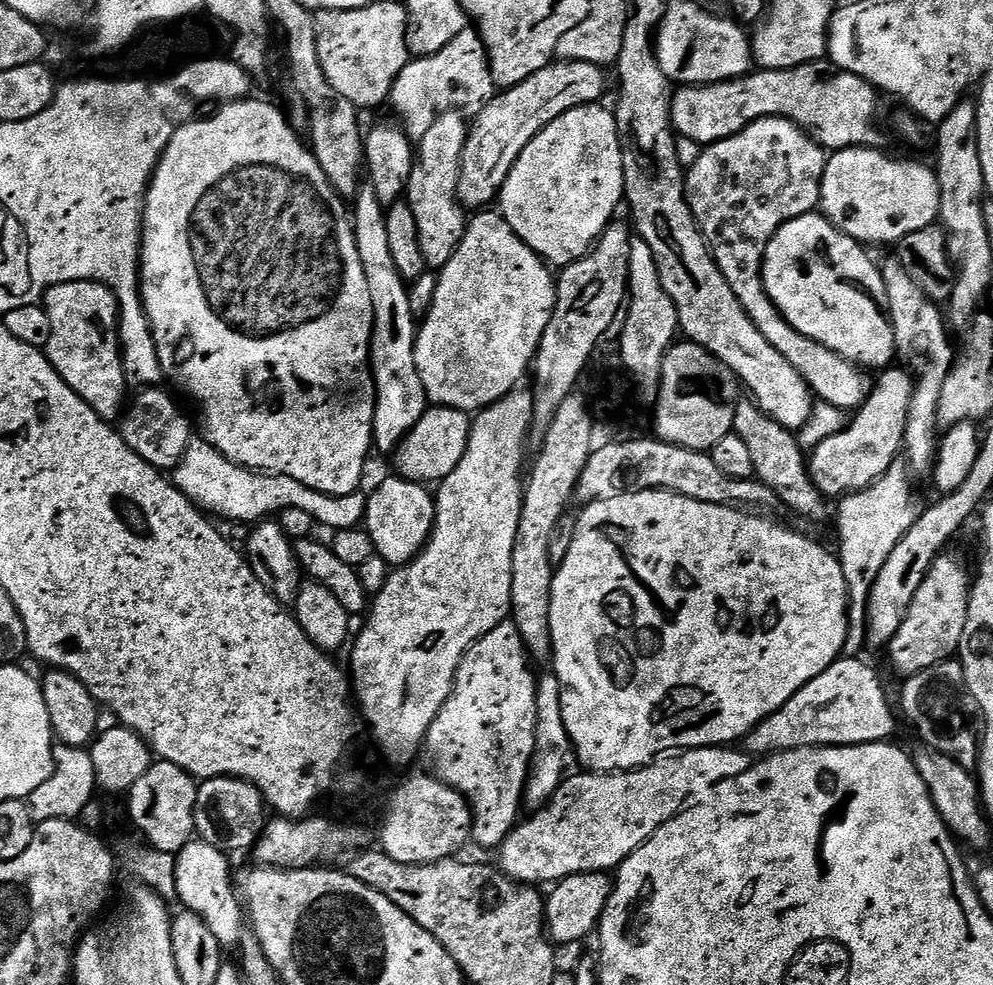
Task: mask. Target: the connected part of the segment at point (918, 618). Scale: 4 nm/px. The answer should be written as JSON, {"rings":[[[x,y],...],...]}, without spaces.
{"rings":[[[941,554],[924,579],[924,585],[918,590],[914,602],[910,602],[908,617],[898,628],[898,634],[889,642],[886,654],[892,658],[892,668],[907,678],[930,666],[951,660],[960,651],[962,630],[966,630],[966,610],[970,591],[970,572],[956,556]]]}

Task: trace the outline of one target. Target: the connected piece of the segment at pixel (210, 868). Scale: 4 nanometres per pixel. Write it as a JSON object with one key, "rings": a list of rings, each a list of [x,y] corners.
{"rings":[[[199,838],[193,839],[176,858],[176,900],[187,911],[198,914],[206,926],[210,926],[210,934],[218,938],[221,949],[228,950],[241,943],[243,928],[246,928],[246,914],[238,897],[234,883],[233,869],[228,869],[229,857],[223,851],[210,846]]]}

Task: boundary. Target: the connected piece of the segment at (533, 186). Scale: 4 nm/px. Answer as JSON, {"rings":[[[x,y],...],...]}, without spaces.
{"rings":[[[600,102],[587,104],[581,108],[570,110],[558,118],[554,118],[554,122],[550,122],[550,126],[543,128],[530,142],[530,146],[526,146],[526,150],[522,150],[522,154],[518,154],[518,162],[514,162],[514,166],[500,191],[498,197],[500,215],[504,217],[504,221],[514,230],[514,234],[518,234],[518,238],[522,238],[522,242],[526,246],[530,246],[530,250],[534,250],[536,255],[549,265],[563,266],[573,264],[575,260],[586,255],[592,249],[592,245],[596,243],[596,239],[605,232],[609,224],[613,223],[615,216],[612,215],[615,214],[616,207],[619,204],[621,207],[624,200],[624,171],[622,170],[622,150],[620,149],[620,139],[618,138],[618,126],[616,125],[615,115],[609,109],[607,112],[603,108],[604,106]]]}

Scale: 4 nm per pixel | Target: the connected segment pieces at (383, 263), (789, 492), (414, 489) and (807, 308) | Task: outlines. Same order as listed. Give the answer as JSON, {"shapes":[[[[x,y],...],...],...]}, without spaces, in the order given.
{"shapes":[[[[364,182],[354,197],[350,215],[352,229],[358,246],[358,258],[362,258],[362,270],[366,270],[366,286],[370,290],[370,302],[374,306],[370,367],[376,383],[376,405],[372,419],[372,442],[375,451],[395,453],[400,443],[418,426],[428,411],[430,401],[422,386],[422,378],[416,365],[417,317],[410,310],[408,284],[398,274],[394,258],[390,255],[390,241],[386,234],[386,210],[378,202],[371,184]]],[[[747,403],[735,405],[736,416],[732,420],[732,432],[738,438],[742,438],[742,442],[746,442],[746,447],[750,449],[756,471],[755,479],[763,482],[770,490],[774,490],[781,505],[785,509],[788,507],[794,515],[809,516],[812,520],[824,520],[827,516],[829,519],[829,501],[811,480],[806,452],[800,447],[799,439],[789,428],[778,426],[778,422],[774,422],[774,418],[766,415],[756,403]]],[[[395,478],[396,480],[384,480],[373,492],[367,493],[368,505],[364,511],[363,529],[370,534],[375,555],[380,556],[389,566],[409,564],[420,553],[421,548],[428,543],[428,537],[432,535],[432,523],[436,517],[436,502],[431,491],[423,484],[414,480]]],[[[823,214],[799,216],[786,222],[770,238],[764,255],[764,290],[772,304],[798,334],[837,352],[861,369],[887,369],[893,363],[895,334],[886,311],[887,292],[878,264],[868,257],[869,249],[842,234]]]]}

